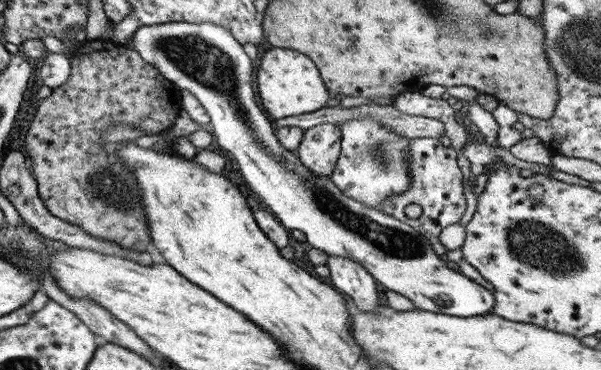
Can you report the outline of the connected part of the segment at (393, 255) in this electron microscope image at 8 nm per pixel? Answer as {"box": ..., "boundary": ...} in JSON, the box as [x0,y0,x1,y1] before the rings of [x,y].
{"box":[126,21,494,317],"boundary":[[[184,21],[140,25],[128,37],[126,45],[127,49],[135,51],[147,65],[165,76],[165,79],[197,99],[209,116],[208,129],[215,136],[217,145],[235,161],[241,177],[284,228],[297,229],[304,233],[312,248],[328,256],[356,261],[379,285],[407,298],[415,309],[455,317],[487,314],[491,309],[494,302],[492,293],[471,281],[471,278],[445,266],[433,253],[433,248],[424,235],[378,209],[365,207],[344,196],[329,176],[320,176],[309,171],[298,160],[295,152],[285,149],[278,142],[271,123],[255,103],[251,87],[251,61],[244,53],[242,45],[223,26],[209,22],[194,24]]]}

